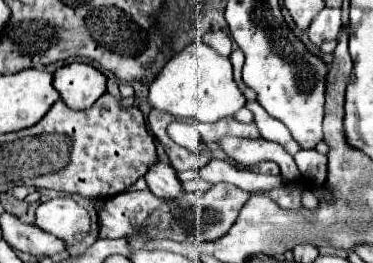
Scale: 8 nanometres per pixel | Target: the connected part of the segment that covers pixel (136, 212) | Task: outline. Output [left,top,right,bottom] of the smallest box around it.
[98,182,250,246]

